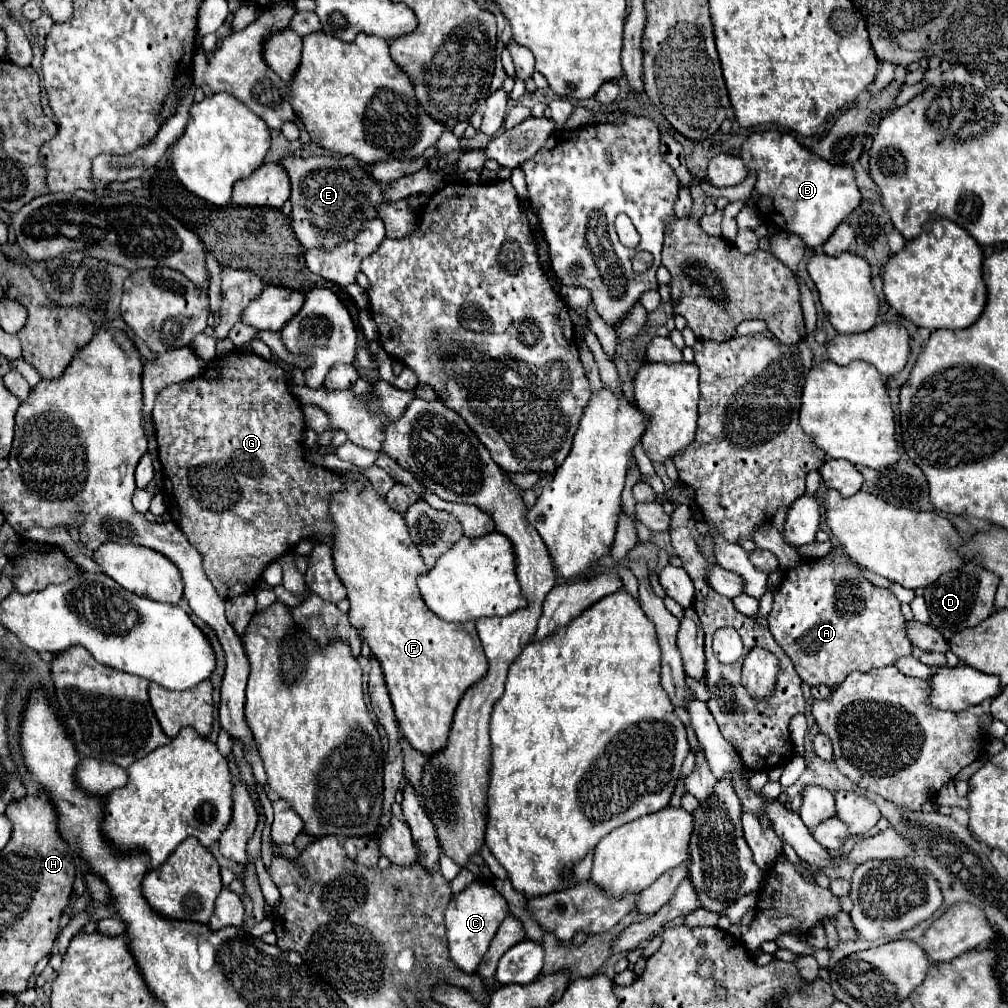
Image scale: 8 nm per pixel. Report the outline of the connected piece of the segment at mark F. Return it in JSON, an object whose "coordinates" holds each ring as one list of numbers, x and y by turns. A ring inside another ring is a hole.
{"coordinates":[[342,473,338,475,344,481,346,491,336,493,330,503,330,517,336,525,334,529,334,563,336,573,340,575,342,583,348,589,348,601,350,601,350,613,352,625,358,627,360,637,366,639,372,653,380,661,386,677,386,685,392,697,392,705,396,711,396,719,400,725,400,731,408,739,408,743,420,751,422,755,436,755,436,751,444,749,448,743,448,733,452,727,454,711,462,699,462,695,476,685,480,679,484,679,484,673,488,671,488,661,476,631,474,623,444,623,442,619,436,619,432,611,426,607,416,579,424,573,428,573,424,559,416,547,416,543,410,539,406,521,400,513,390,511,388,503,378,497,370,485,370,481,360,473],[356,479,364,481,366,489,358,491]]}

